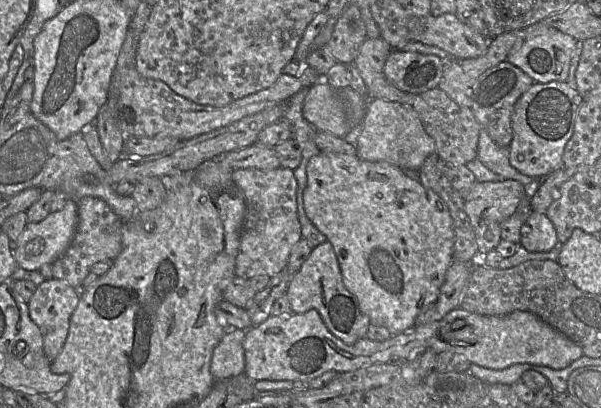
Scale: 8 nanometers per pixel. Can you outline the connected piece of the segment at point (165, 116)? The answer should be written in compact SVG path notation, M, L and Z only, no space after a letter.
M128 28L109 87L110 96L116 96L117 100L115 119L125 136L167 136L188 140L254 115L278 103L286 103L300 90L316 84L321 77L312 67L304 65L300 75L282 73L272 86L227 105L220 107L200 105L175 93L165 82L146 78L138 73L136 52L140 34L140 31L131 31L131 28Z

